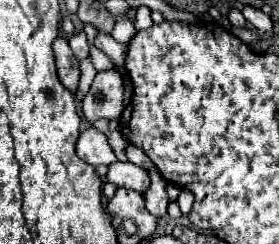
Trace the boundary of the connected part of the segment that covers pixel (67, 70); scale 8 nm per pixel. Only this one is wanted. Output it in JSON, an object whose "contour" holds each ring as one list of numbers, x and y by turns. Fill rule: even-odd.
{"contour":[[57,37,53,41,53,51,55,51,55,61,57,61,57,73,61,83,75,93,79,85,79,61,75,59,69,43,65,37]]}

